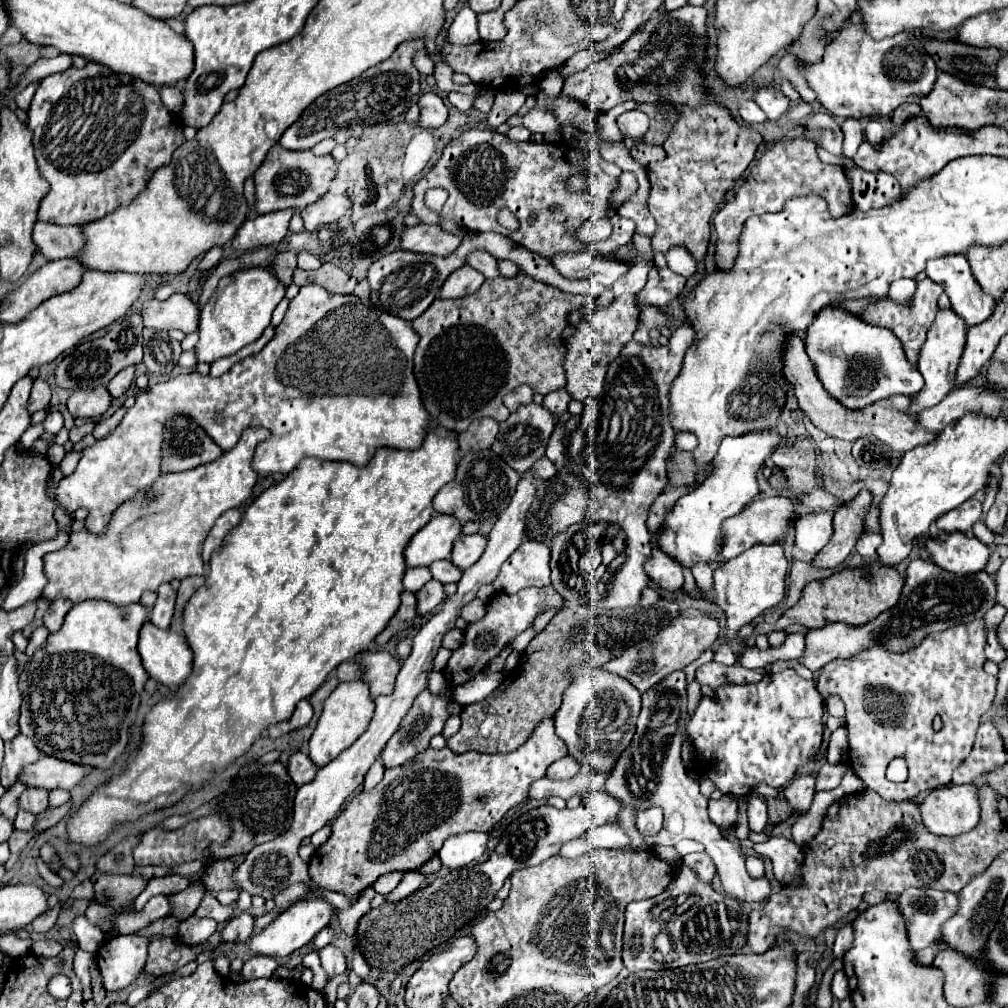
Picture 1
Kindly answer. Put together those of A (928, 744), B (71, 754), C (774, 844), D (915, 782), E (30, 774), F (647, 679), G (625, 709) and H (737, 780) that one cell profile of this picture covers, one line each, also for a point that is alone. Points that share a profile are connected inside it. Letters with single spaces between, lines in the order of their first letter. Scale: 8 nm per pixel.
A D
B
C
E
F
G
H

